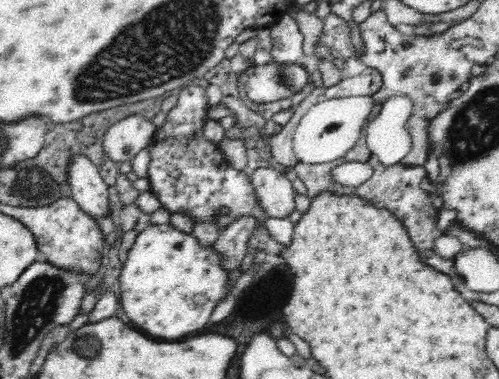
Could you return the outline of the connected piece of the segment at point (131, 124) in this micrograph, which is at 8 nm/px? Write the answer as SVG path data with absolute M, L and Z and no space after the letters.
M128 116L108 126L102 147L112 163L132 161L140 150L150 145L157 127L143 116Z

